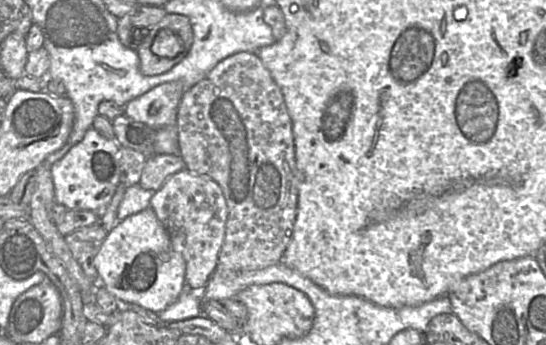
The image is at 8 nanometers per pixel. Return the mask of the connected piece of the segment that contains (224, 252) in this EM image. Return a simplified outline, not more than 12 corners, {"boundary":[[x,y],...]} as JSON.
{"boundary":[[257,54],[187,88],[185,169],[217,182],[211,277],[281,261],[301,173]]}

